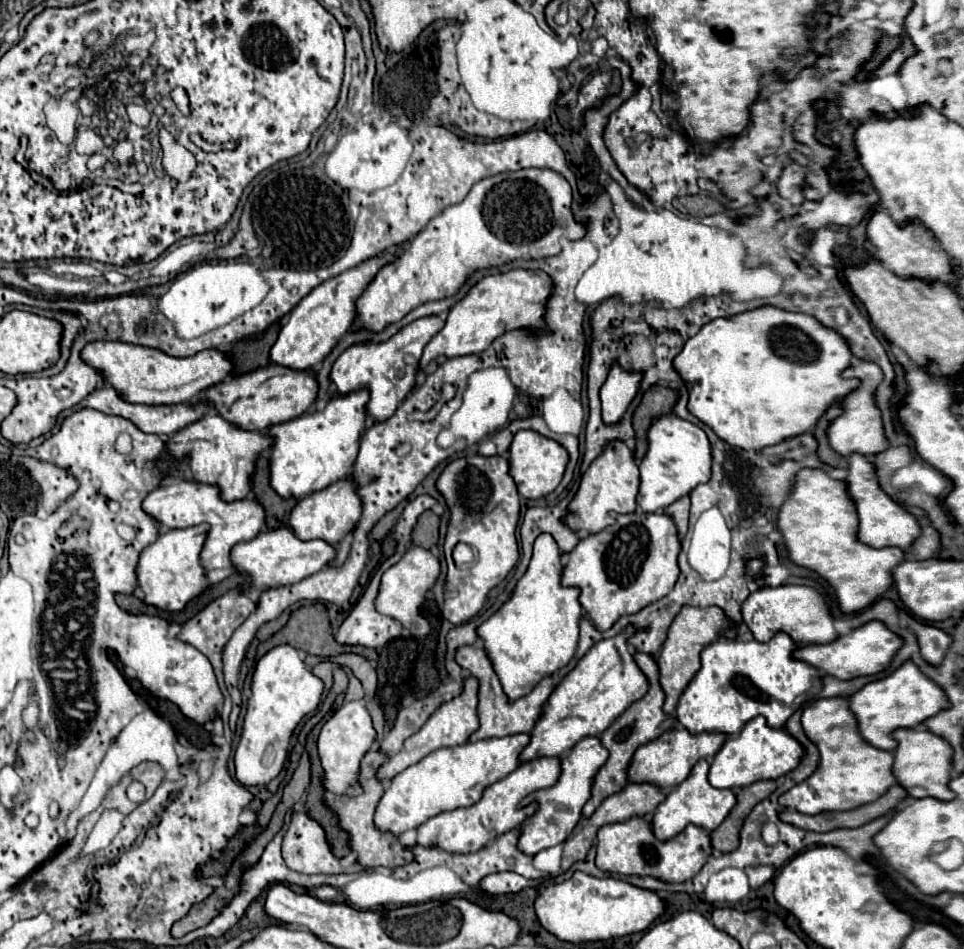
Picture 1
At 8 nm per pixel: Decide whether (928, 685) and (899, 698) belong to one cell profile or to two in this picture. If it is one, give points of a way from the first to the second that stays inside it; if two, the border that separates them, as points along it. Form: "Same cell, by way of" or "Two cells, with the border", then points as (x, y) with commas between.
Same cell, by way of (904, 691)

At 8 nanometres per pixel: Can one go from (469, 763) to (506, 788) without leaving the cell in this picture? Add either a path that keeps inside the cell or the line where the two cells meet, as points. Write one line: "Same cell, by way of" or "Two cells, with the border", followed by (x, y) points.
Two cells, with the border (463, 807), (470, 807), (478, 803), (483, 798), (484, 792), (493, 783), (497, 783), (497, 781), (507, 777), (522, 762)

